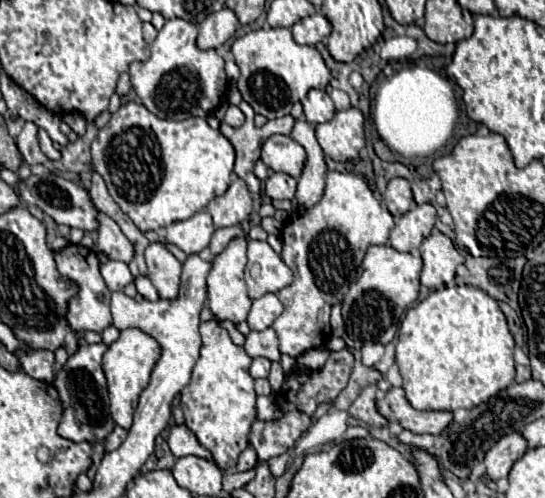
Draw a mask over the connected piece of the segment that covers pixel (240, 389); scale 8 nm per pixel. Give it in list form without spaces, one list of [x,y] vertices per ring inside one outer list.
[[[216,320],[202,322],[200,336],[200,358],[192,370],[192,380],[180,392],[180,406],[186,426],[196,434],[198,442],[212,452],[214,462],[222,470],[232,470],[238,462],[238,456],[248,446],[250,426],[256,420],[254,378],[248,372],[252,358],[244,348],[232,344],[228,332]]]

